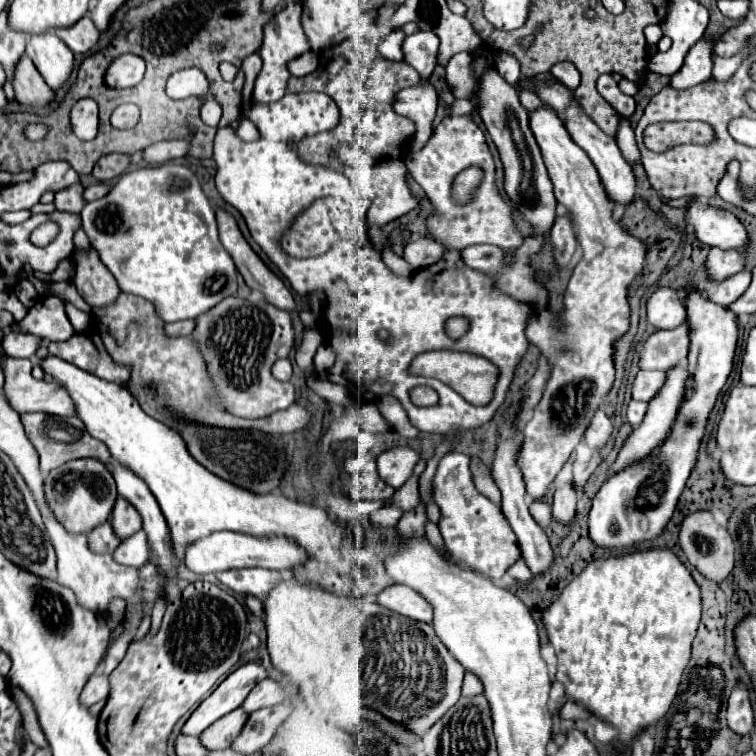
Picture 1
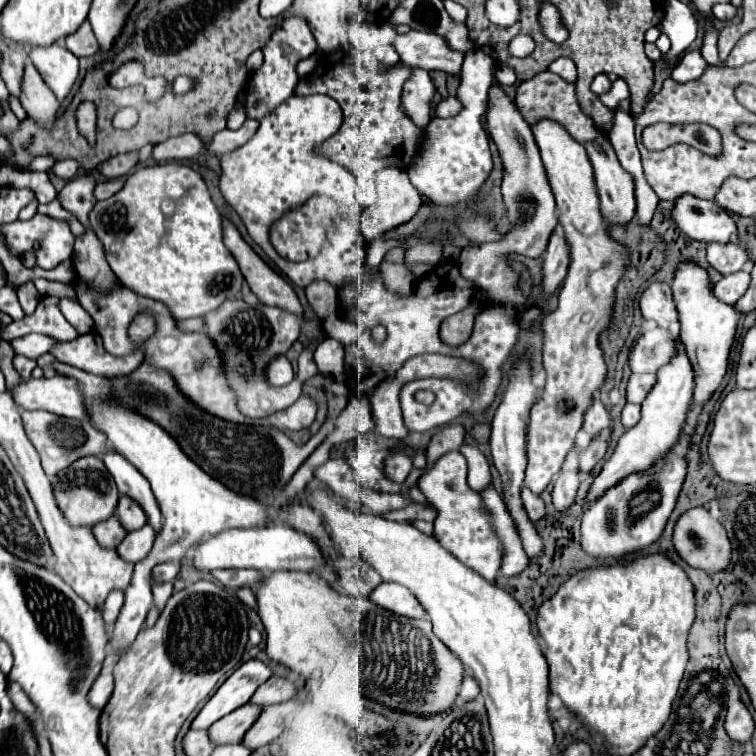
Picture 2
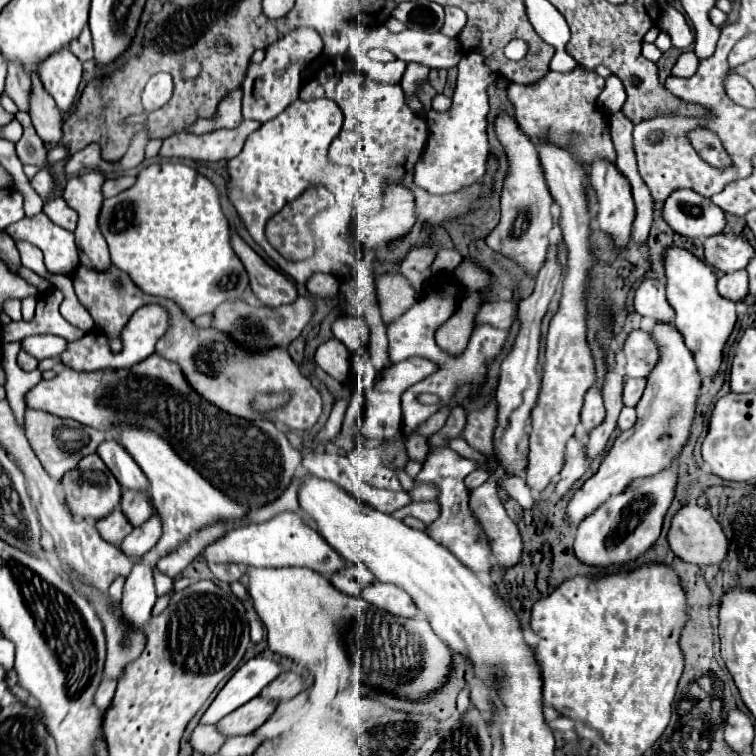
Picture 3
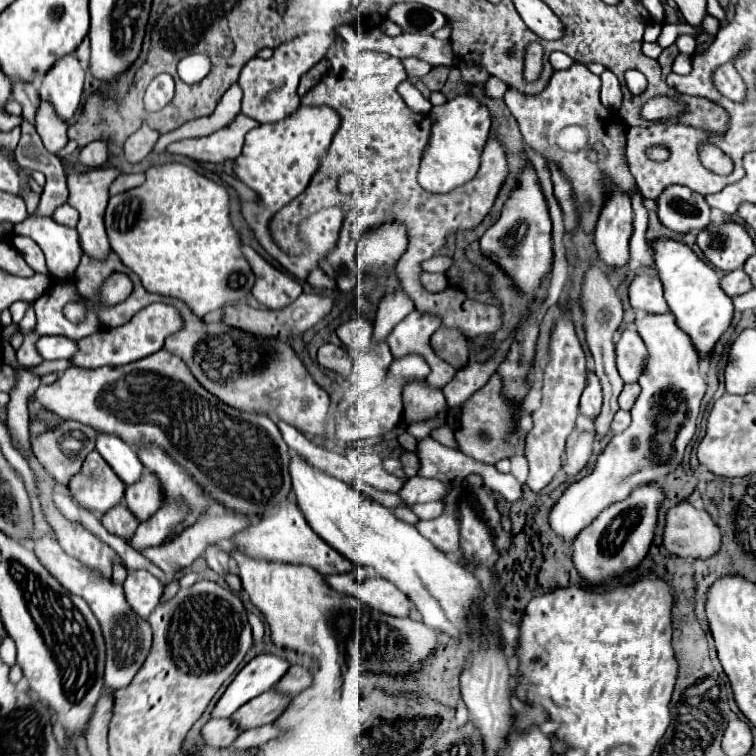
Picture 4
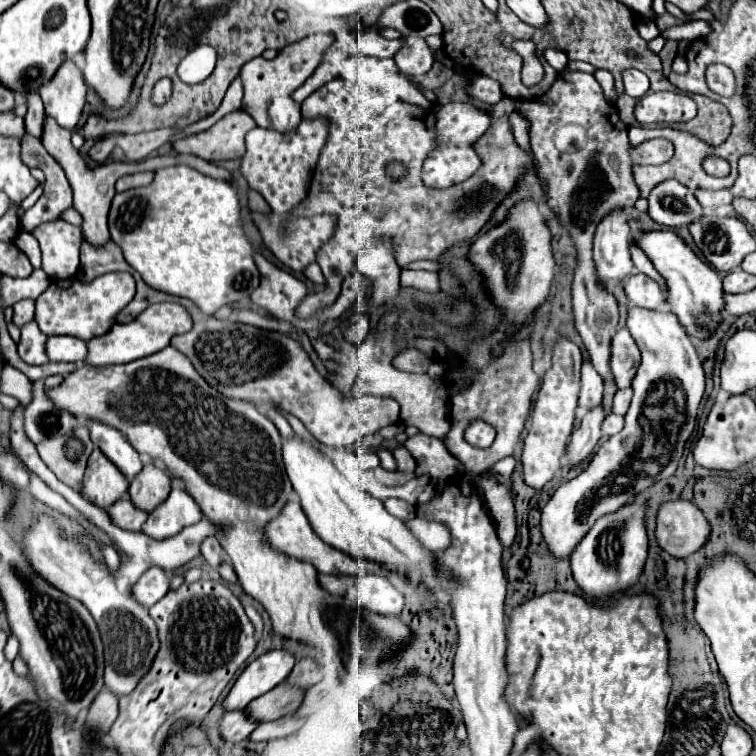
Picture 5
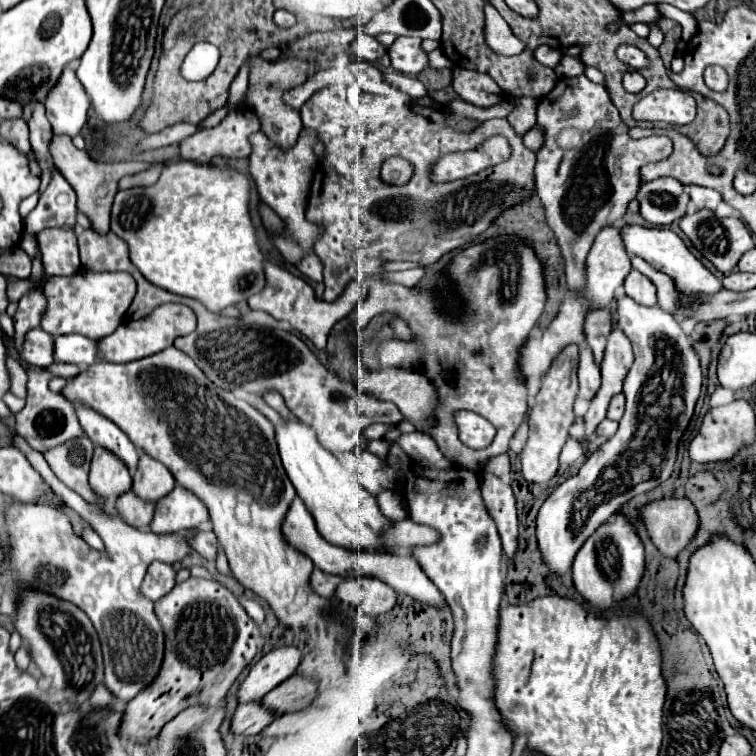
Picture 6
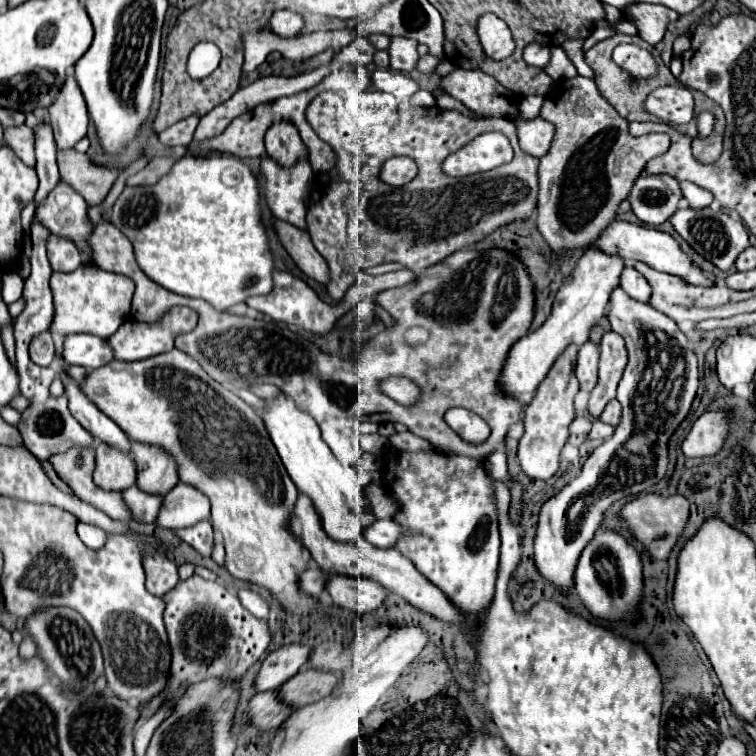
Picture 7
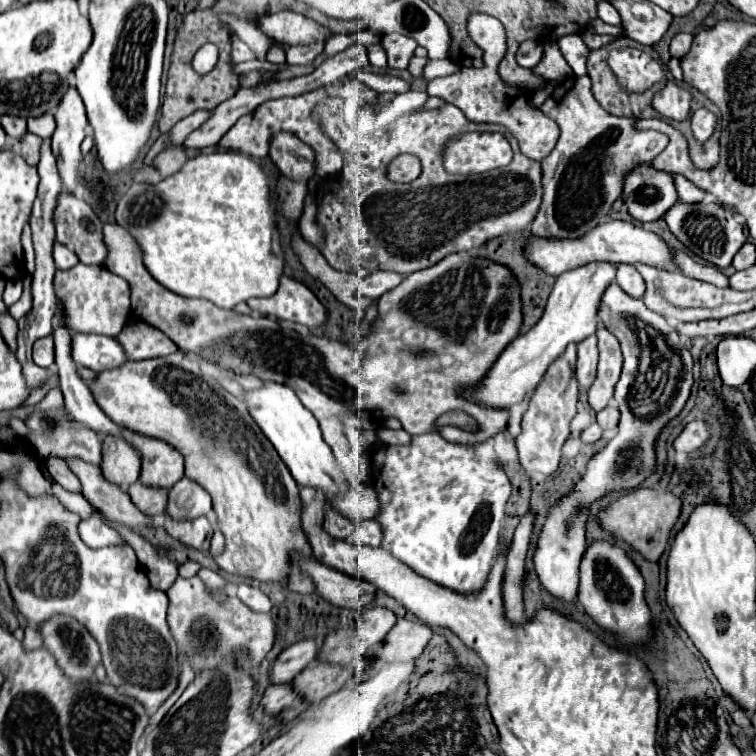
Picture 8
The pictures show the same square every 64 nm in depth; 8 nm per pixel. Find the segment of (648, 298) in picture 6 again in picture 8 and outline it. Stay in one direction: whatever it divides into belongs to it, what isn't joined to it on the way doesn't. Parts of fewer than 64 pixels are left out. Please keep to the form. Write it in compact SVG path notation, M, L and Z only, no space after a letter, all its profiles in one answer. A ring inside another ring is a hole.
M618 264L618 272L616 272L616 282L620 284L620 288L630 294L632 298L642 298L646 292L646 284L644 278L638 274L638 270L632 264Z

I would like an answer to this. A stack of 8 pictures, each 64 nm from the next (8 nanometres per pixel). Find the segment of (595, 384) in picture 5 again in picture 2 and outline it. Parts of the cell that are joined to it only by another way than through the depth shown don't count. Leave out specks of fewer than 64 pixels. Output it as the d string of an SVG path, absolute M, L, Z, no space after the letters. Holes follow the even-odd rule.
M598 398L594 400L592 408L586 412L582 428L584 428L584 432L590 434L590 438L594 438L596 434L610 428L610 414L608 414L608 410L604 408L604 404Z

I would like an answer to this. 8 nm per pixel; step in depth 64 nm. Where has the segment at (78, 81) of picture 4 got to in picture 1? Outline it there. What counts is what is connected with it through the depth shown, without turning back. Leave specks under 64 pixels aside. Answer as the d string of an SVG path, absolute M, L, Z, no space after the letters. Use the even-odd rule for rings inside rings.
M54 32L32 34L26 42L26 54L50 88L62 88L72 72L74 54Z

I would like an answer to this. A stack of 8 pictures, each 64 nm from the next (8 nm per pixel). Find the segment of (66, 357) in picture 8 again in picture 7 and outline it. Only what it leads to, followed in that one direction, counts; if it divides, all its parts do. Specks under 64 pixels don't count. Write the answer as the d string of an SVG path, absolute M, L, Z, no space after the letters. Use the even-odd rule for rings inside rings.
M64 372L60 374L60 378L66 386L66 396L68 396L68 402L70 402L72 416L94 436L94 440L106 442L106 444L122 450L122 452L132 454L128 436L80 392L76 382L72 382Z

